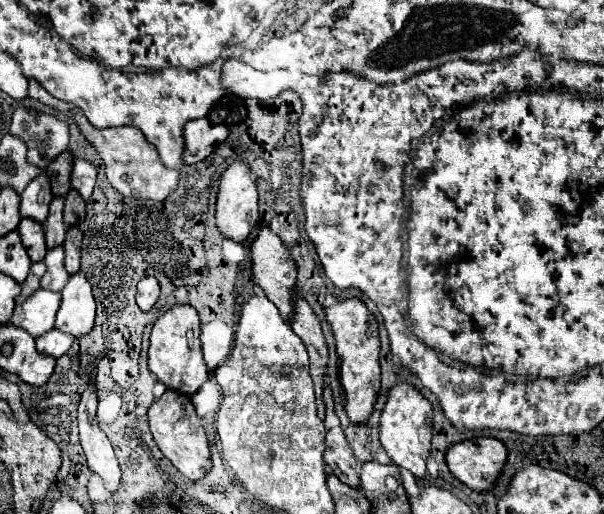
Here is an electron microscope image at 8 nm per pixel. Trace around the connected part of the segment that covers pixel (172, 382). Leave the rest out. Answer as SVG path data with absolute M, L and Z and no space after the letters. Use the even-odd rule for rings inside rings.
M177 304L155 322L151 330L149 370L167 388L177 390L185 396L193 396L203 386L203 382L207 380L207 366L203 360L201 342L199 342L199 316L193 306Z

